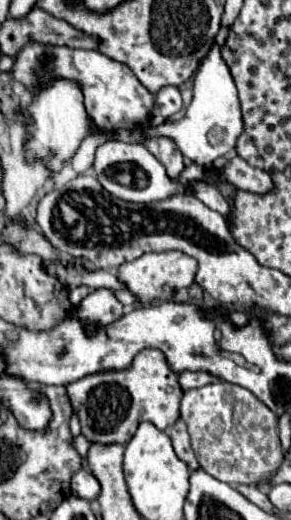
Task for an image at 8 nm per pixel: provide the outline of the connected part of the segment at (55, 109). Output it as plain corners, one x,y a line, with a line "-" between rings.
53,81
45,89
37,91
33,97
33,103
29,107
29,113
33,117
33,125
29,127
23,121
23,125
31,133
31,139
25,141
25,159
29,163
33,163
37,159
45,159
51,151
53,159
49,161
49,167
53,169
53,173
57,173
65,165
65,161
69,161
71,157
73,157
71,165
77,173
87,171
93,165
95,149
103,141
107,141
107,137
103,133
93,133
93,125
85,113
83,101
81,101
81,89
77,89
77,85
73,85
73,81

